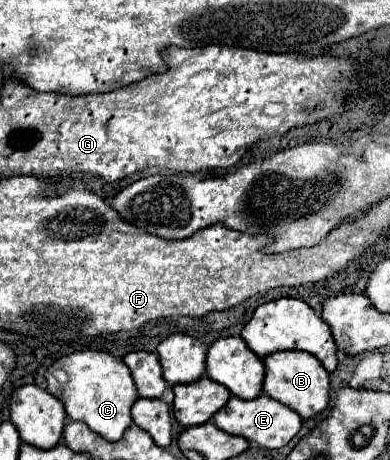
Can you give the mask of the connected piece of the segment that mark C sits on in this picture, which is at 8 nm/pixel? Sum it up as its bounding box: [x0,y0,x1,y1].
[46,350,140,442]

